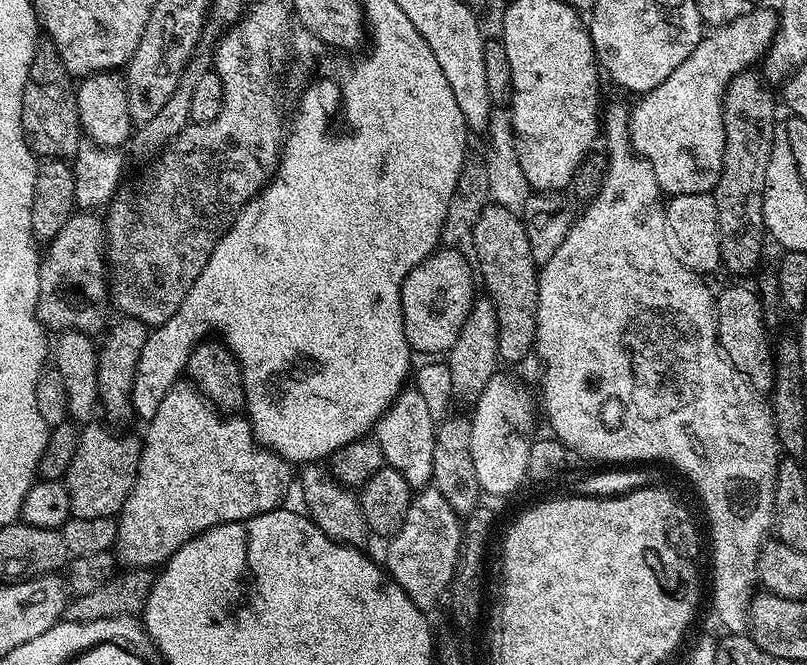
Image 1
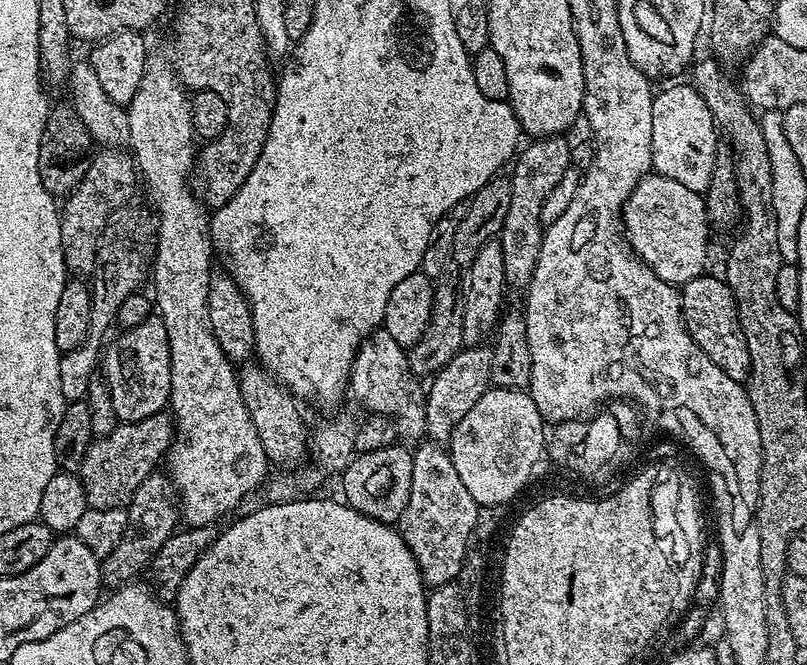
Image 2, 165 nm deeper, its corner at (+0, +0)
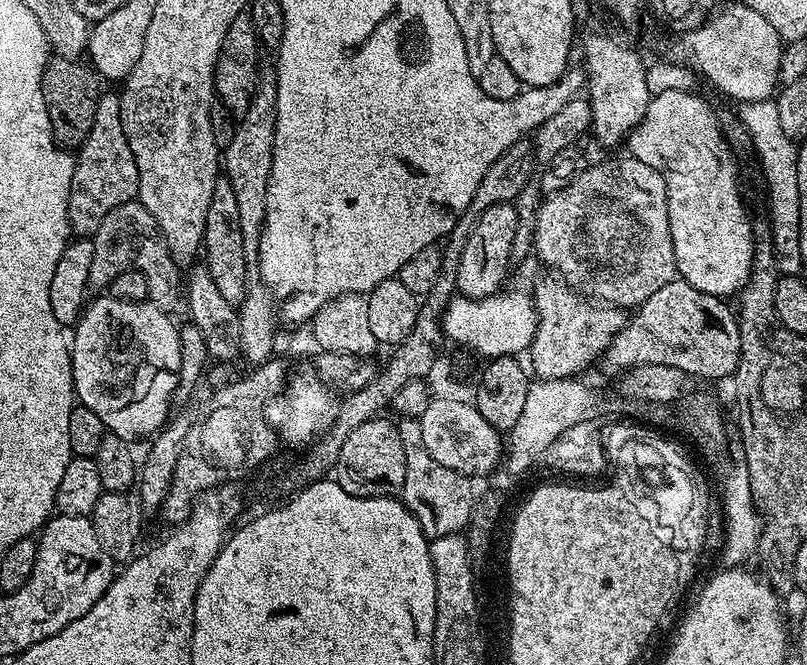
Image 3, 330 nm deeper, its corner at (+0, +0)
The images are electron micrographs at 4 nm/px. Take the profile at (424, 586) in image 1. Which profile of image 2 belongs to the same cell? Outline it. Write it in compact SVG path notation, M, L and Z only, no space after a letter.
M431 442L417 443L412 461L414 470L410 478L410 502L406 502L406 510L402 510L398 531L406 546L410 546L410 554L414 554L414 562L418 562L425 585L433 589L451 584L459 577L468 539L481 506L466 490L447 447Z

